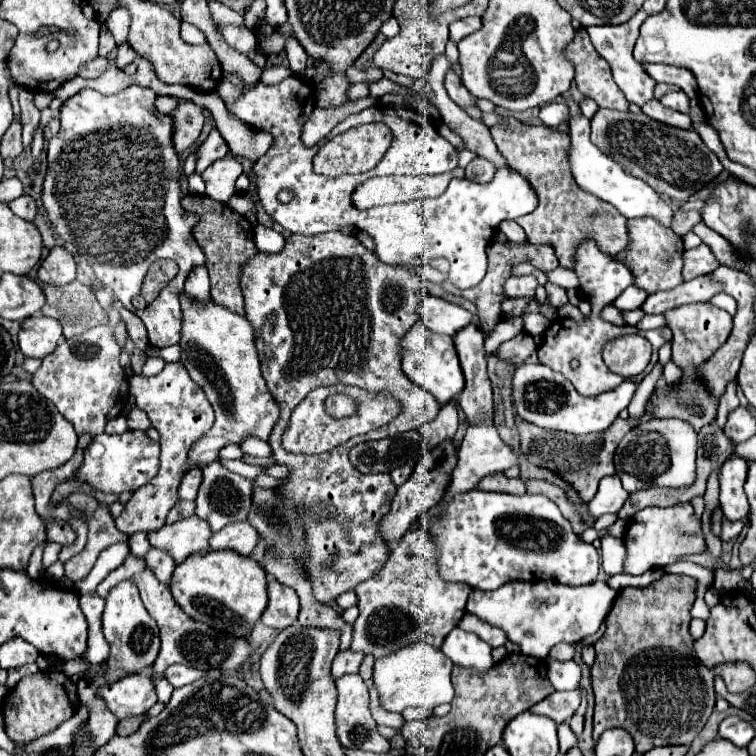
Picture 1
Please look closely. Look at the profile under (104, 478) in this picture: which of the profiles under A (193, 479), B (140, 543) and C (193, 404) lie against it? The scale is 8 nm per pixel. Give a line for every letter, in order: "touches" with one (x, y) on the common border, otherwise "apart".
A: apart
B: apart
C: touches (157, 472)

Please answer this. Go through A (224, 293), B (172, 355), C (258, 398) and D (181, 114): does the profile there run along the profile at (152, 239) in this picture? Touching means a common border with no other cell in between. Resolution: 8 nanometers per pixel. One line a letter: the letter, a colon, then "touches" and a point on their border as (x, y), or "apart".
A: touches (192, 229)
B: touches (163, 347)
C: touches (182, 318)
D: touches (173, 134)

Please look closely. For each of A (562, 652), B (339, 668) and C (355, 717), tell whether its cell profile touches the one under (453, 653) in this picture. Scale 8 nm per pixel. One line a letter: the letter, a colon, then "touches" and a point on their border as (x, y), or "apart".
A: apart
B: apart
C: apart

